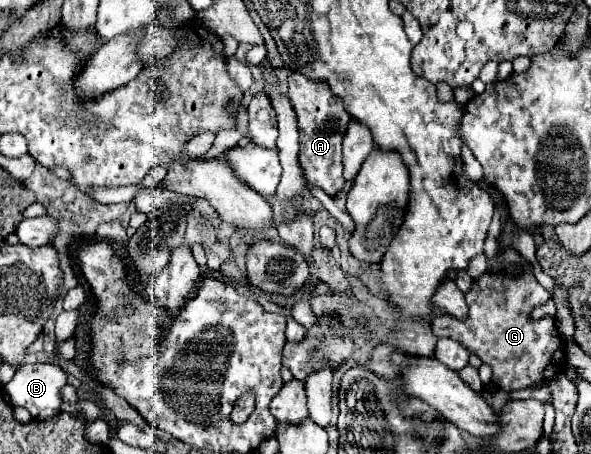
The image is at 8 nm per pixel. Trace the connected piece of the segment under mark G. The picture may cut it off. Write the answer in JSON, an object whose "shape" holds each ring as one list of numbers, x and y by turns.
{"shape":[[484,272,478,280,474,280,472,288,464,294,468,304,468,318,458,320,450,314,440,314,432,320,432,332,436,338,452,338,458,344,462,344,470,354,476,354,484,364,492,368,492,382,506,390,522,390,526,386,538,386,546,380,552,380,558,372,558,366,564,362,564,344,558,336,558,330,554,326,554,318,544,316,540,320,530,320,530,312,536,306,542,306,548,302,550,292,544,290,534,276,509,276,504,273]]}

